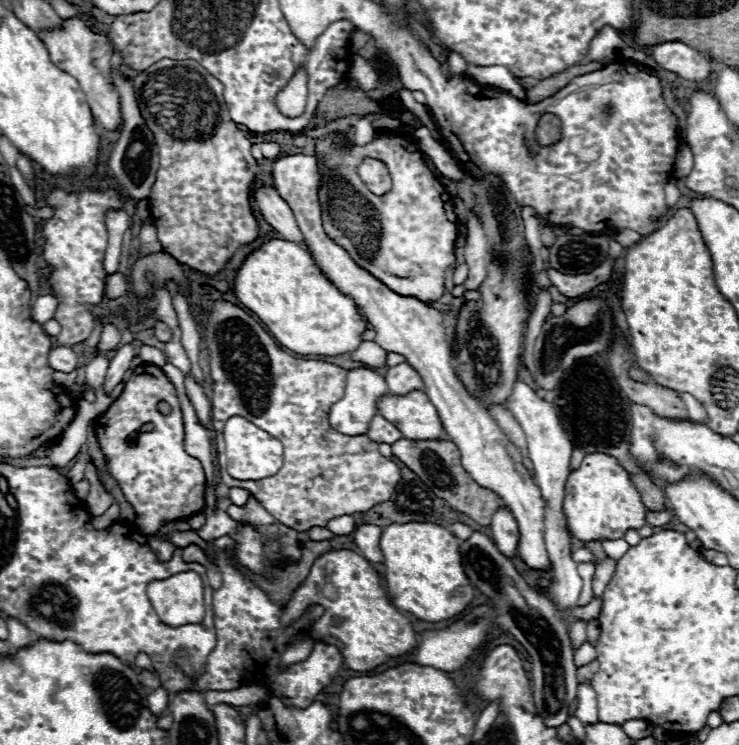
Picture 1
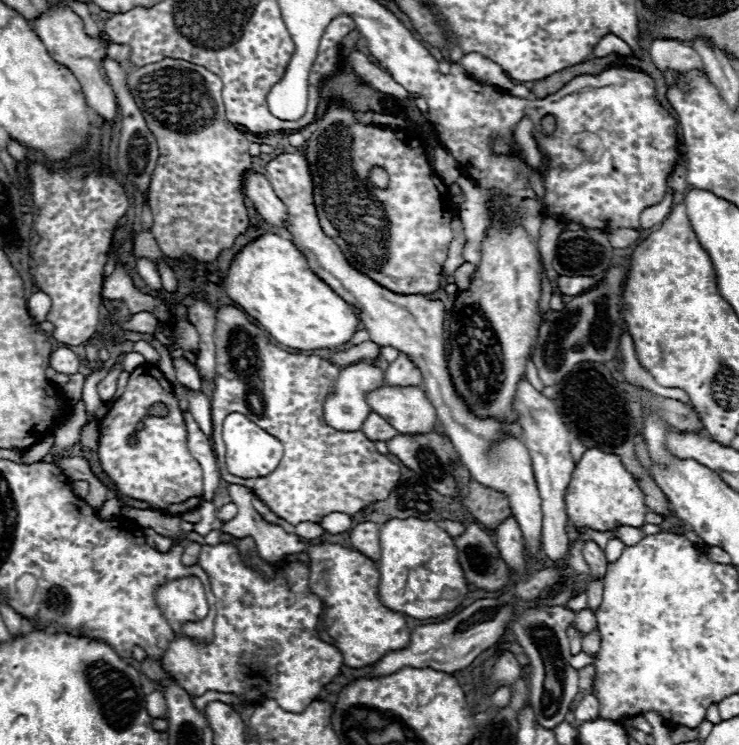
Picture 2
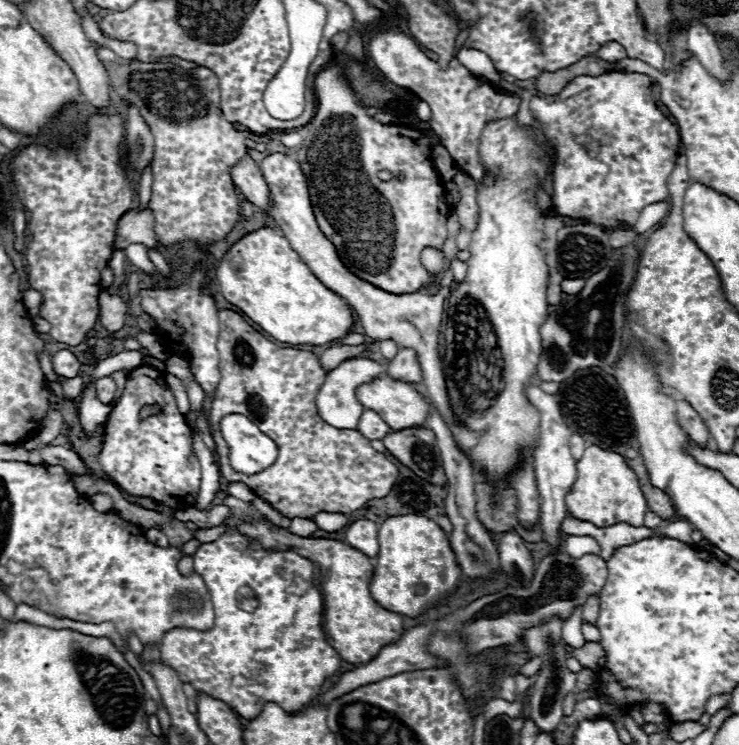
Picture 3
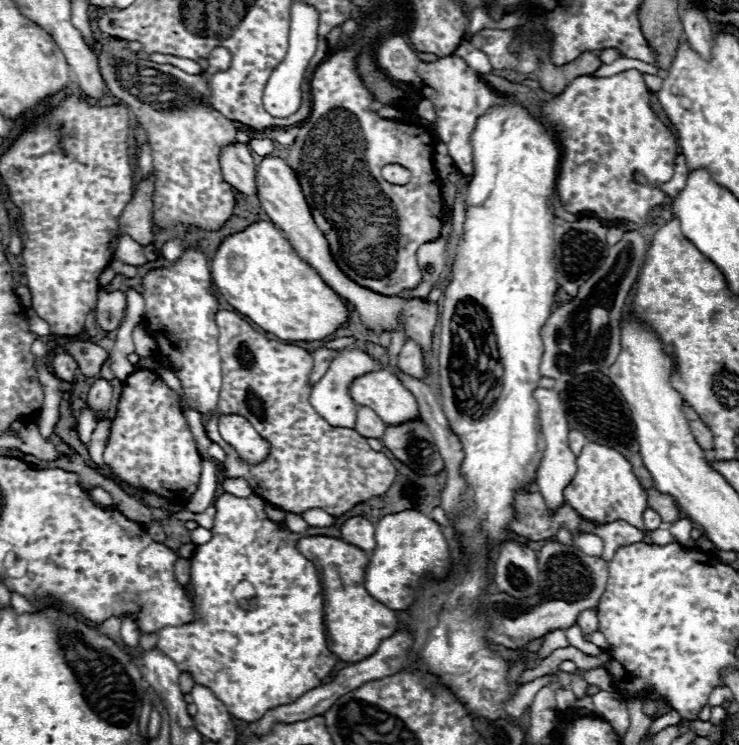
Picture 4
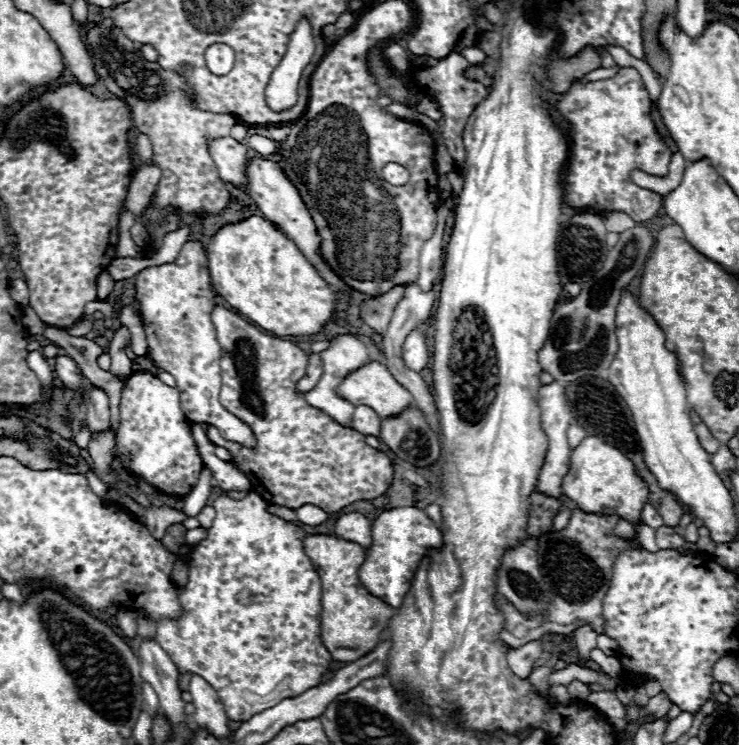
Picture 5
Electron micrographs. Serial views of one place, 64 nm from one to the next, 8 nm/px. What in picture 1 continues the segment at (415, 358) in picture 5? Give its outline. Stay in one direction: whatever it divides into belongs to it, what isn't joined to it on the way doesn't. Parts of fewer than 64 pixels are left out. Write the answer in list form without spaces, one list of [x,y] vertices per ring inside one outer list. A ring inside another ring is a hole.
[[[408,362],[390,366],[386,370],[386,376],[384,378],[386,378],[388,390],[392,394],[406,394],[410,390],[422,390],[424,388],[420,374]]]

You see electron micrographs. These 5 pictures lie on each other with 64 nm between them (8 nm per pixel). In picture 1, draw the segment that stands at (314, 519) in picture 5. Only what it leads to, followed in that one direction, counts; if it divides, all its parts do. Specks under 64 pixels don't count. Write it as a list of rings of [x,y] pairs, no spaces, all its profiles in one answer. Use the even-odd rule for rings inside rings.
[[[336,516],[332,520],[328,520],[326,528],[334,534],[350,534],[356,526],[354,526],[354,518],[352,516]]]

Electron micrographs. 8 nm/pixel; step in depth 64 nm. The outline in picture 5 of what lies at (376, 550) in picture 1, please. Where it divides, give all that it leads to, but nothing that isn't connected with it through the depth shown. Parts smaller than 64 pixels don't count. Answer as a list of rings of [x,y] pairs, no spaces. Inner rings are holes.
[[[350,512],[350,514],[342,514],[336,522],[334,522],[334,532],[338,538],[356,542],[364,548],[370,546],[372,538],[370,538],[370,520],[358,512]]]

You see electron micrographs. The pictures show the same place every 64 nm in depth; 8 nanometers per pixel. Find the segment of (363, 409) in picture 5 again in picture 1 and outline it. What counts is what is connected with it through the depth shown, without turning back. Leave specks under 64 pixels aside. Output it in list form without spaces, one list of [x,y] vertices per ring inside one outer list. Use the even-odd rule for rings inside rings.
[[[376,414],[372,420],[370,420],[370,426],[368,426],[368,432],[366,436],[374,442],[386,442],[386,444],[392,444],[396,440],[402,438],[402,432],[392,424],[388,422],[386,418],[382,418],[380,414]]]

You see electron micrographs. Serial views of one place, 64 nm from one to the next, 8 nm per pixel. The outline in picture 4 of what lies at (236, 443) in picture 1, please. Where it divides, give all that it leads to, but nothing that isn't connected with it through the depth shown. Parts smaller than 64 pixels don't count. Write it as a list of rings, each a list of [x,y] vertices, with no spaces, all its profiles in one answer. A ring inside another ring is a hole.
[[[222,414],[218,422],[218,430],[220,430],[220,436],[230,446],[234,446],[240,454],[248,454],[248,456],[242,456],[244,460],[260,462],[268,456],[268,450],[270,450],[268,442],[262,440],[262,436],[258,436],[254,426],[242,416]]]

